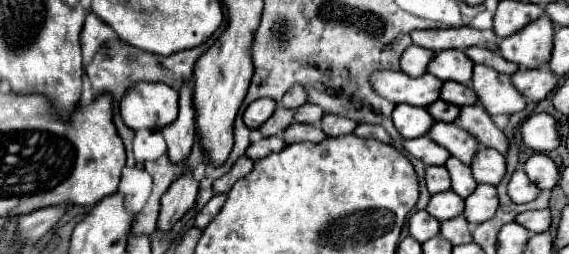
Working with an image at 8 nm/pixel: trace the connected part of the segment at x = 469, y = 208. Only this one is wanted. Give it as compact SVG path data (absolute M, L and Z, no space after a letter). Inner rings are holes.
M478 184L476 190L464 200L464 218L472 224L486 222L488 218L494 216L498 208L498 196L496 188L490 184Z

